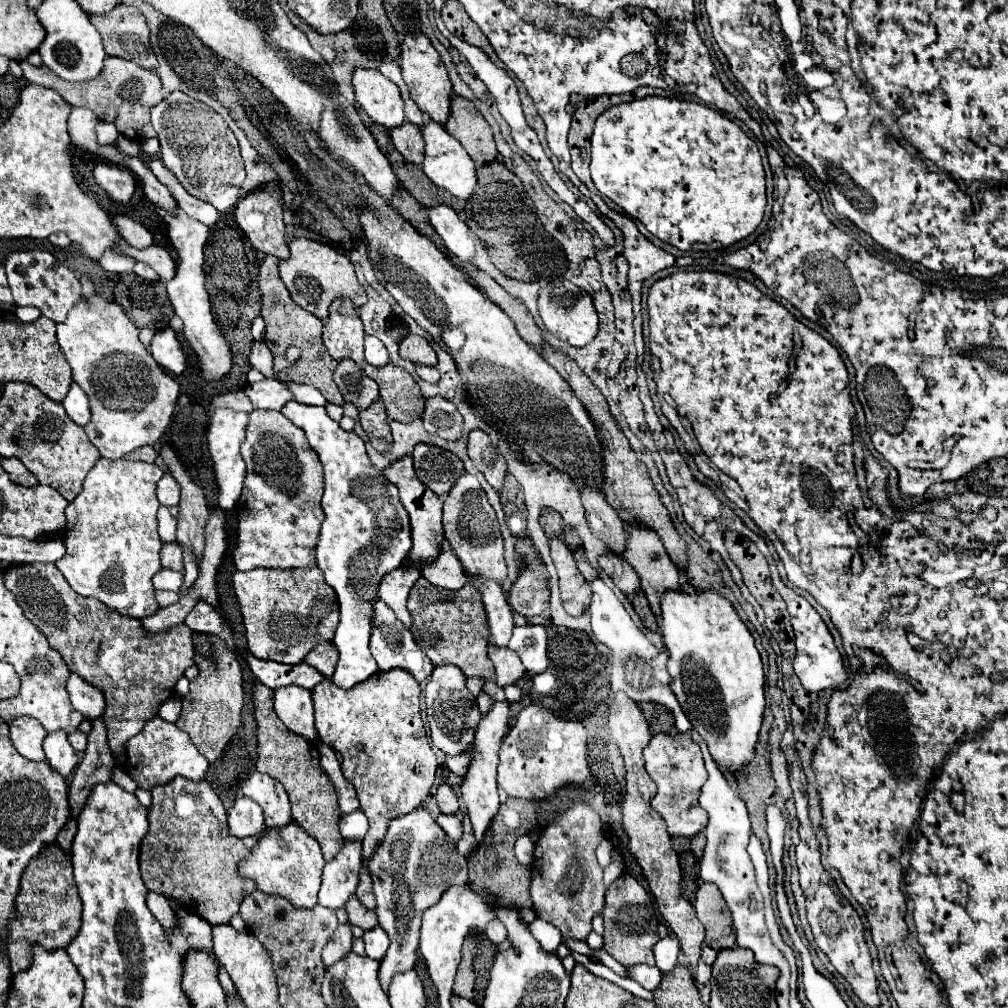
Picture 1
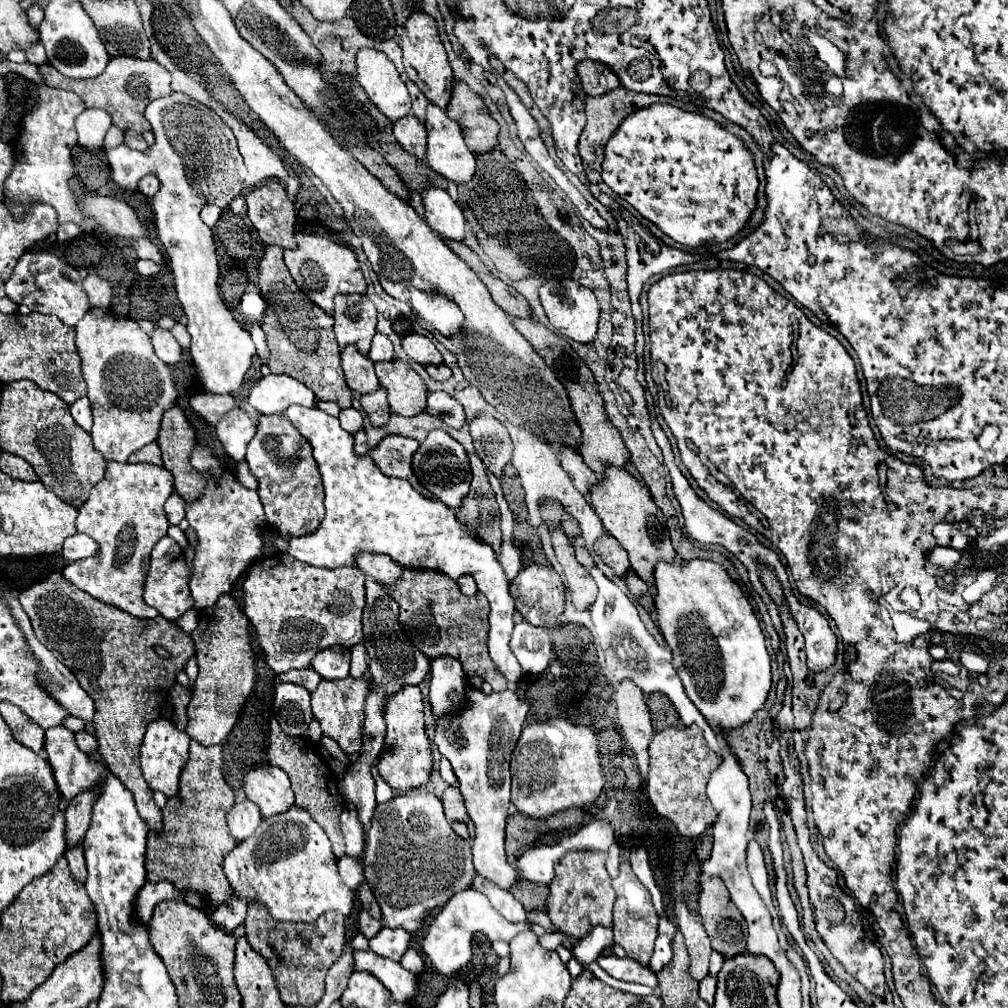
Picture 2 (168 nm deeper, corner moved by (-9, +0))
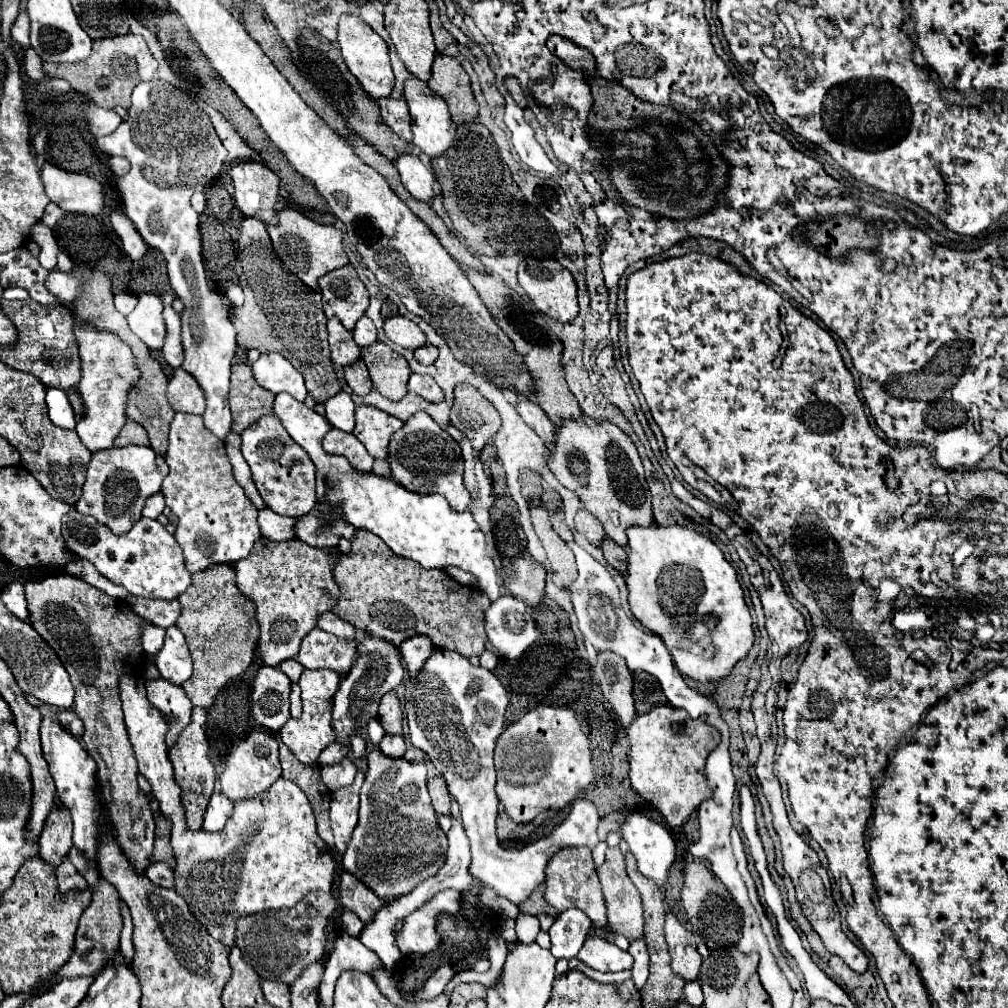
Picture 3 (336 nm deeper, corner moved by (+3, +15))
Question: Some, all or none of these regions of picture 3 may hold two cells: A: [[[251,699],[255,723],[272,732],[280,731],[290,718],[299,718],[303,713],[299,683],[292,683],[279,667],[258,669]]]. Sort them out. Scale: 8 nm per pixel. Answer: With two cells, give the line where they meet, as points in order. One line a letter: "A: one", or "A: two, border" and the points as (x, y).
A: two, border (292, 683), (289, 693), (290, 717)

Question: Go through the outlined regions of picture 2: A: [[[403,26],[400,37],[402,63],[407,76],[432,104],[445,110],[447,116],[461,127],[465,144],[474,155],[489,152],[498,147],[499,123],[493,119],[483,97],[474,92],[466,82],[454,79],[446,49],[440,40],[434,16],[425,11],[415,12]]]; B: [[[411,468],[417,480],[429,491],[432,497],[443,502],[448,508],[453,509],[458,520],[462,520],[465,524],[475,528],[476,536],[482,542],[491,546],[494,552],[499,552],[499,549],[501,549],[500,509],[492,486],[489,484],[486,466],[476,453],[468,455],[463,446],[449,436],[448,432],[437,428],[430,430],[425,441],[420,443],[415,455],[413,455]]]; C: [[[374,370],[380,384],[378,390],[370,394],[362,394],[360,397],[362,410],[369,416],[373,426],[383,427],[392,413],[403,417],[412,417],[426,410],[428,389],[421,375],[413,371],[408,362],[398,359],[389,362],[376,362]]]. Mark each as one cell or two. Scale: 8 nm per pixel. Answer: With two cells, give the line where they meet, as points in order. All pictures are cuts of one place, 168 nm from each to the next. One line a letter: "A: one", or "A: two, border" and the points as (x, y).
A: two, border (454, 79), (450, 95), (445, 110)
B: two, border (468, 455), (471, 471), (470, 484), (466, 495), (461, 500), (460, 507), (455, 512)
C: two, border (379, 385), (386, 392), (389, 409), (392, 412)

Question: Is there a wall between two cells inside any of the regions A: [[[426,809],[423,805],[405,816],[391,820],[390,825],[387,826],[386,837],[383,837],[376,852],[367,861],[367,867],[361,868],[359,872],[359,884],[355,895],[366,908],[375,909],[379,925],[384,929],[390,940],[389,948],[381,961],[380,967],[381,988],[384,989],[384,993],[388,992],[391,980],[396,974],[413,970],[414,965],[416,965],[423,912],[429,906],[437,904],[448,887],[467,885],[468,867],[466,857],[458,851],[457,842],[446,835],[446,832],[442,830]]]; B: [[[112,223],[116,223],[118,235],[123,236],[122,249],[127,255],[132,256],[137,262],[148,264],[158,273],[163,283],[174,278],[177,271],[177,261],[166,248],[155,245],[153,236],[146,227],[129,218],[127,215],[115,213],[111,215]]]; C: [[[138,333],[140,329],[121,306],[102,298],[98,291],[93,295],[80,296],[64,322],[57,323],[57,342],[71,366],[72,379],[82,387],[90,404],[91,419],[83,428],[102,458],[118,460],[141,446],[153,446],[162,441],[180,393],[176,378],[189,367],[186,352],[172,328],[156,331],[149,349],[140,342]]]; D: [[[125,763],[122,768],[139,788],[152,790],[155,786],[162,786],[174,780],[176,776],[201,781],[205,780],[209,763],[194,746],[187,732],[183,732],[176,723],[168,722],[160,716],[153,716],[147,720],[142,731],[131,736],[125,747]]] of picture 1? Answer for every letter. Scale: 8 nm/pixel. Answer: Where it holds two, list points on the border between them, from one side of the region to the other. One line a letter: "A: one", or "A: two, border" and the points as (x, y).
A: two, border (367, 867), (372, 883), (375, 908)
B: two, border (126, 245), (132, 245), (137, 248), (145, 248), (151, 244), (154, 245)
C: two, border (149, 349), (148, 351), (153, 359), (175, 378)
D: one

